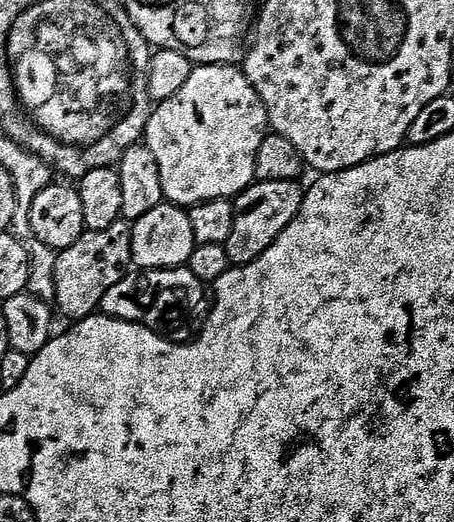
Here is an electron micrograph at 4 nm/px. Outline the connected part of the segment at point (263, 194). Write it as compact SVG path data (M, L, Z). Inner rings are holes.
M256 180L244 193L234 198L235 218L233 231L226 243L228 259L232 266L251 265L259 257L275 248L277 235L297 219L303 202L304 186L298 180L287 182Z

